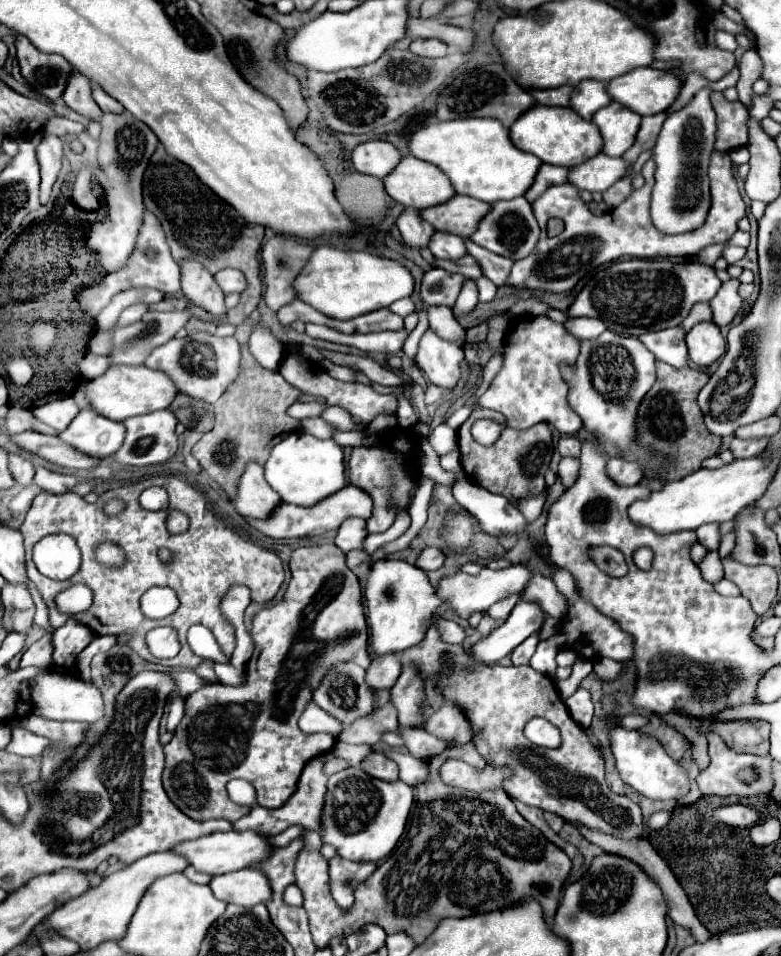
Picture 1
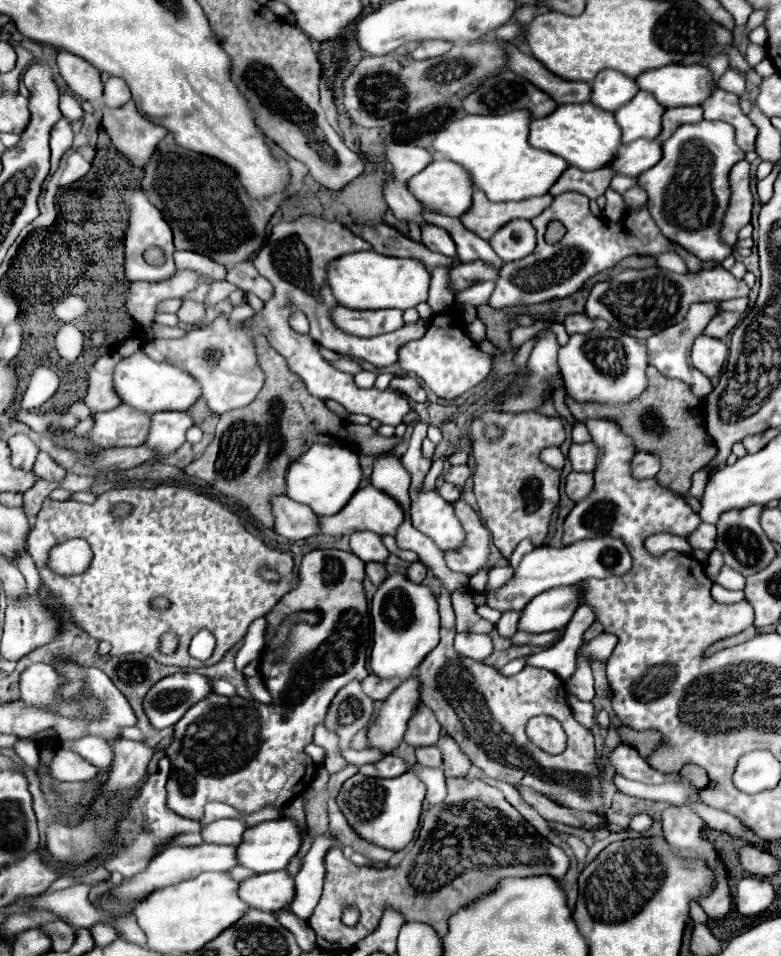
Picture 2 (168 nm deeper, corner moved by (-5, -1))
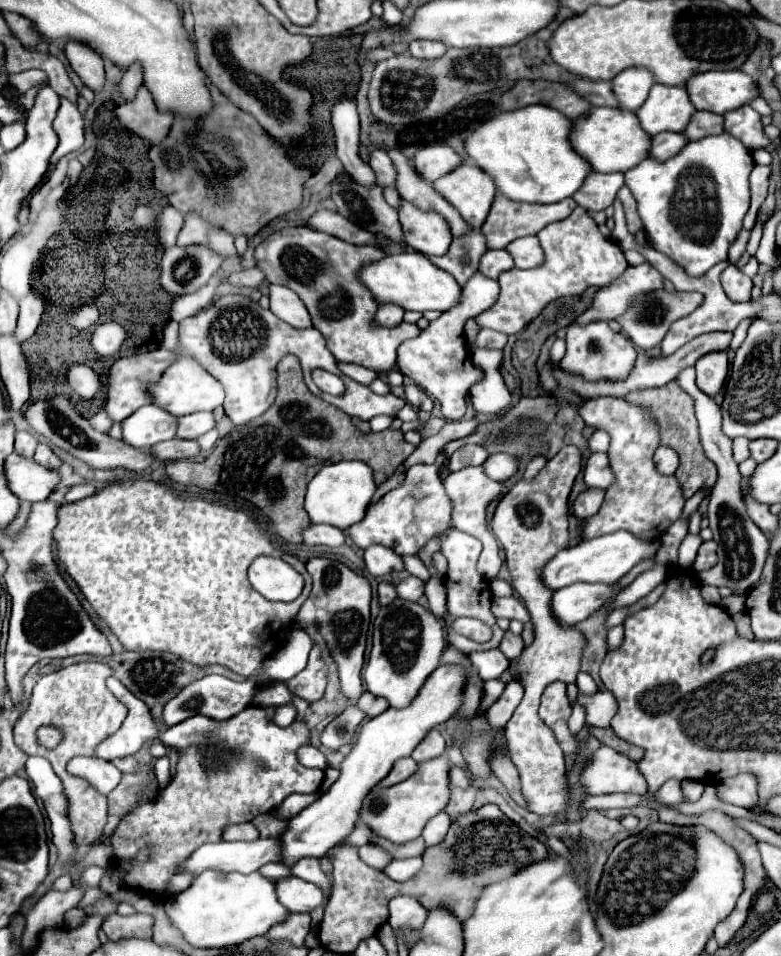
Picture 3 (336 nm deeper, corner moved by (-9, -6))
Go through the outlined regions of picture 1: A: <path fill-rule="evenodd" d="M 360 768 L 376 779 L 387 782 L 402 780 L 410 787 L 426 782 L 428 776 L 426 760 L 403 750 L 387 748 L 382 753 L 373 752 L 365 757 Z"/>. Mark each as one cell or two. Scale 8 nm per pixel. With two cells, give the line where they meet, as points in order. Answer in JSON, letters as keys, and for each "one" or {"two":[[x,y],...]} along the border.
{"A":{"two":[[384,752],[398,766],[399,779]]}}

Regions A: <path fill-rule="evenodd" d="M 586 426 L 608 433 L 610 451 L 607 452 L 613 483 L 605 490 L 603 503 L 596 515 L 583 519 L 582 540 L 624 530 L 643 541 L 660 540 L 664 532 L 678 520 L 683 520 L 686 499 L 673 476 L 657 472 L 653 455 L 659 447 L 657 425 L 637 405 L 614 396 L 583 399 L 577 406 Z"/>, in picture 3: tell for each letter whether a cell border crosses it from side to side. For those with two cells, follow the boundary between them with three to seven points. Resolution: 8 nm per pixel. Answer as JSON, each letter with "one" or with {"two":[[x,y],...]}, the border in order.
{"A":"one"}

